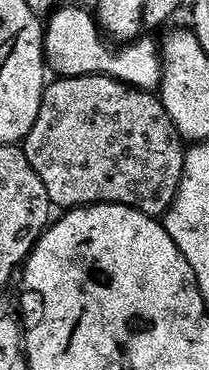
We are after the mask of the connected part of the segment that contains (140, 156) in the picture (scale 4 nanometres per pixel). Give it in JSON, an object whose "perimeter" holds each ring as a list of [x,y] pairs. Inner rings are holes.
{"perimeter":[[[66,76],[46,87],[39,118],[23,141],[31,170],[39,174],[54,209],[89,208],[92,204],[118,204],[154,218],[164,217],[175,202],[185,169],[186,145],[175,130],[160,99],[150,91],[120,84],[110,76]]]}

